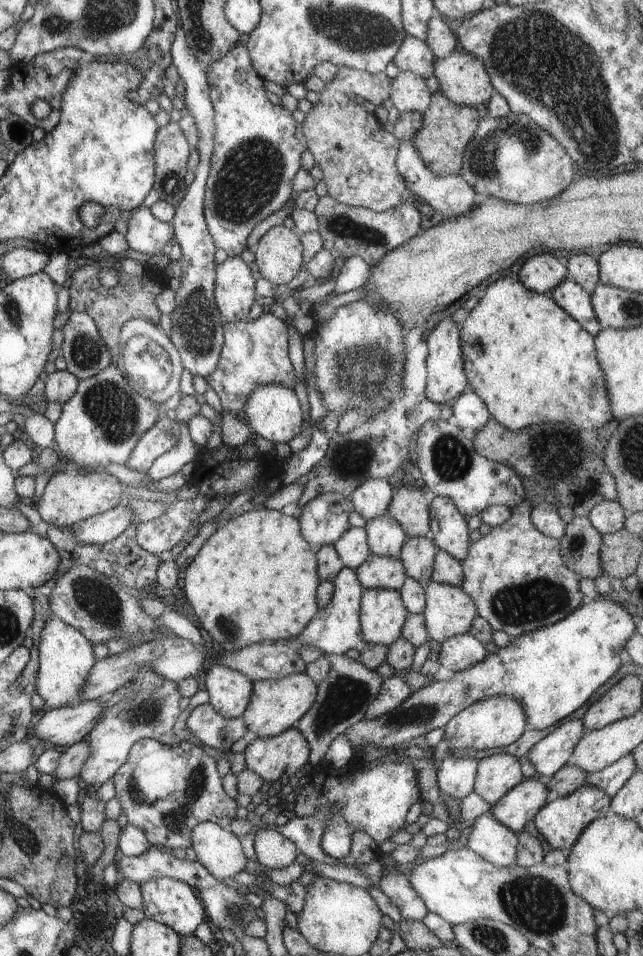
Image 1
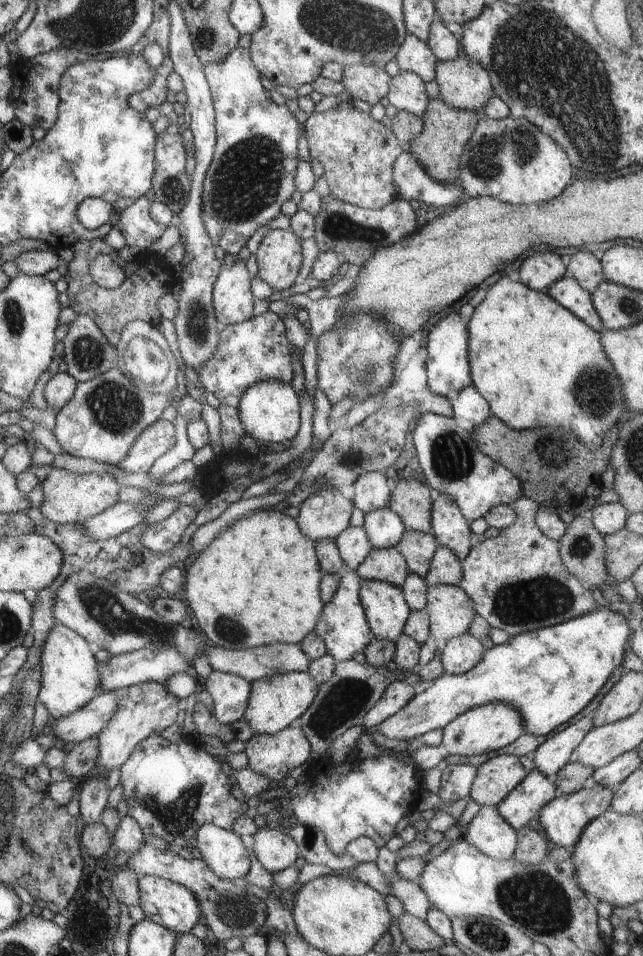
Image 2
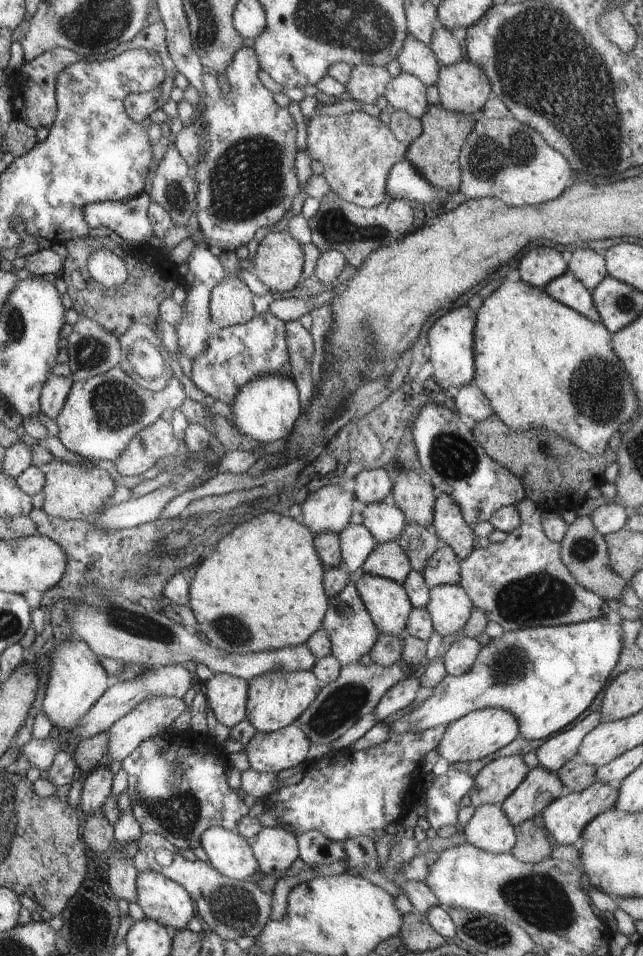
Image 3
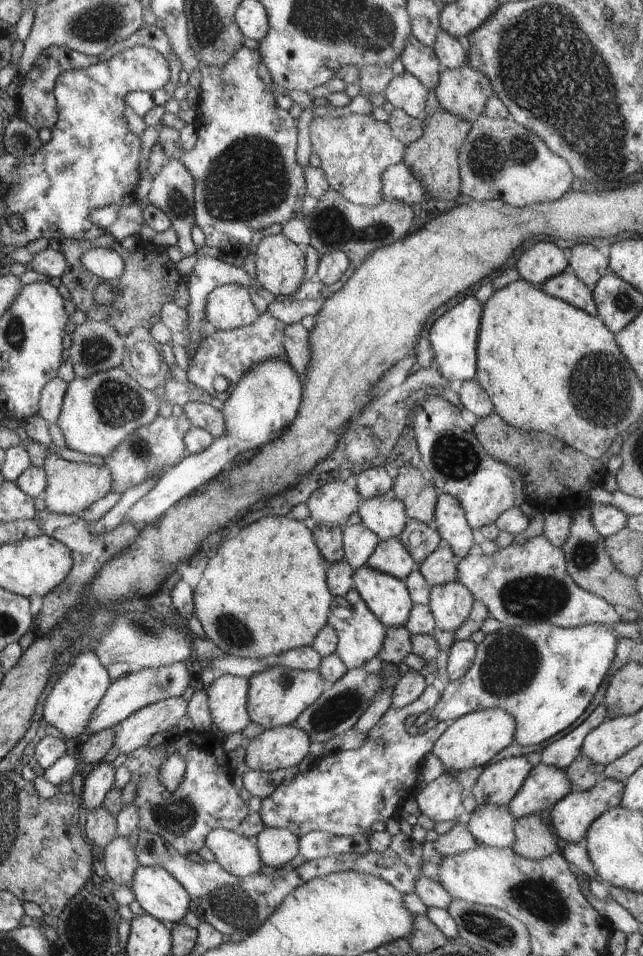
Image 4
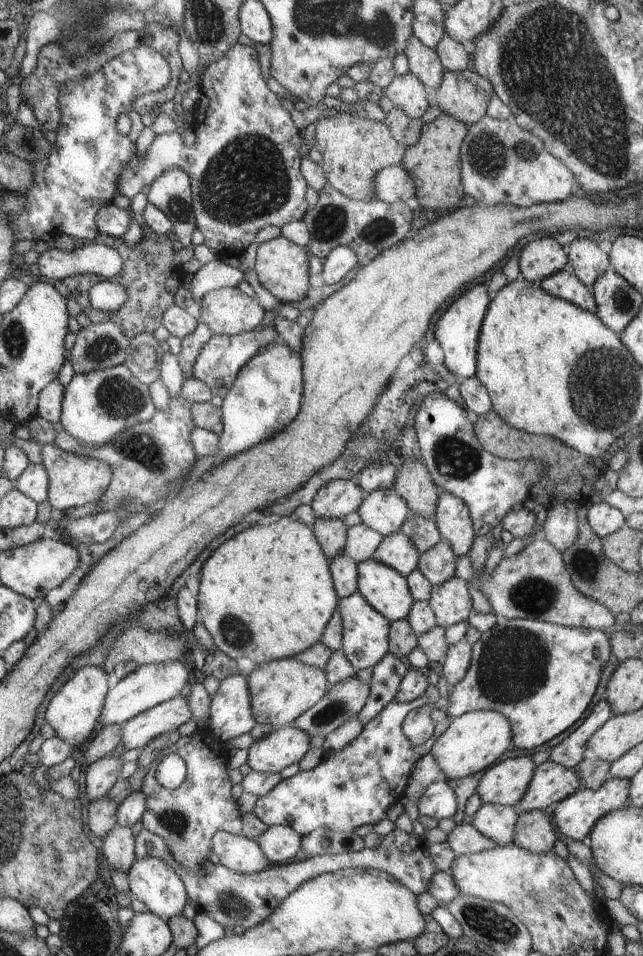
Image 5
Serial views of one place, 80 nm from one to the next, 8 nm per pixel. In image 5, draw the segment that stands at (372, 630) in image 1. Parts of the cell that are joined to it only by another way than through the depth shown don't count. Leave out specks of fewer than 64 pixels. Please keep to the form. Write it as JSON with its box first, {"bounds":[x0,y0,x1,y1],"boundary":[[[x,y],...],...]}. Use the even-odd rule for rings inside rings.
{"bounds":[357,558,415,622],"boundary":[[[369,558],[357,563],[357,592],[390,622],[406,619],[415,601],[407,580],[395,568]]]}

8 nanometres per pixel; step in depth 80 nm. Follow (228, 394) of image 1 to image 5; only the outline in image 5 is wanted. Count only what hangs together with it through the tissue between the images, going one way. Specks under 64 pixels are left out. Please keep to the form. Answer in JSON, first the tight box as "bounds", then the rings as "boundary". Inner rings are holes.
{"bounds":[193,322,280,398],"boundary":[[[274,322],[266,327],[260,324],[254,331],[242,333],[241,335],[213,334],[194,363],[193,376],[196,379],[203,380],[211,390],[224,398],[228,394],[231,384],[236,380],[237,372],[248,362],[248,359],[252,358],[263,346],[278,341],[280,341],[280,336],[275,329]]]}

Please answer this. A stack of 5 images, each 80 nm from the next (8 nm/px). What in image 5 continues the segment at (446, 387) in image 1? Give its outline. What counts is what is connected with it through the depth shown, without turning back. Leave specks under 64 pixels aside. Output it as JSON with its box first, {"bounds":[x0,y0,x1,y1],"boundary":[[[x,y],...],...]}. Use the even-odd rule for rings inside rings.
{"bounds":[434,284,490,378],"boundary":[[[478,284],[465,290],[448,310],[438,318],[434,336],[445,352],[445,365],[456,377],[470,378],[475,374],[475,356],[484,315],[490,304],[487,284]]]}

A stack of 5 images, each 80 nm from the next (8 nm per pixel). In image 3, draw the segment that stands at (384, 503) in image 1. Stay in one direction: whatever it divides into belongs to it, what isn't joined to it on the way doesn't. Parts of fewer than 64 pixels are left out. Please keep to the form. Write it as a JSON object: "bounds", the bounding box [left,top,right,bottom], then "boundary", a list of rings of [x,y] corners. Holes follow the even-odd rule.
{"bounds":[354,468,393,504],"boundary":[[[385,468],[363,470],[354,477],[354,482],[355,498],[366,504],[386,500],[393,487],[393,481]]]}

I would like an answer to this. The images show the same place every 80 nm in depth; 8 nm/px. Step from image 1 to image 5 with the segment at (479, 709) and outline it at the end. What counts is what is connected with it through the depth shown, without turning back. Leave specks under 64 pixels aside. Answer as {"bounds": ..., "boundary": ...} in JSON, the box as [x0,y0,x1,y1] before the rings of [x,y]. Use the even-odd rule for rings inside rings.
{"bounds":[430,711,513,780],"boundary":[[[474,711],[453,719],[450,726],[436,739],[430,754],[448,780],[469,777],[498,762],[506,751],[513,748],[512,725],[496,711]]]}

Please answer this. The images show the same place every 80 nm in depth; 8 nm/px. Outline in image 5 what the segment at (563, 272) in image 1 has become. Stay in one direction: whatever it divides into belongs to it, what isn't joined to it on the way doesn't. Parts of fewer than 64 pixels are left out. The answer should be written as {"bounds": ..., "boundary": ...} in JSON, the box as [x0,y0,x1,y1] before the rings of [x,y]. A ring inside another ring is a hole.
{"bounds":[519,237,568,284],"boundary":[[[541,237],[528,242],[519,252],[520,277],[539,284],[542,279],[568,269],[568,262],[563,246],[556,239]]]}

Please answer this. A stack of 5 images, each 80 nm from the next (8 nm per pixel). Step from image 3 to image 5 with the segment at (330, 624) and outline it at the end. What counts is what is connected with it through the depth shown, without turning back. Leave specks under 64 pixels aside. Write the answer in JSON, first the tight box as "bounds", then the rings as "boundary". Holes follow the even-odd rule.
{"bounds":[337,592,391,670],"boundary":[[[358,592],[339,600],[337,609],[343,622],[343,639],[341,650],[344,651],[350,664],[357,670],[372,668],[389,653],[389,626],[391,622]]]}

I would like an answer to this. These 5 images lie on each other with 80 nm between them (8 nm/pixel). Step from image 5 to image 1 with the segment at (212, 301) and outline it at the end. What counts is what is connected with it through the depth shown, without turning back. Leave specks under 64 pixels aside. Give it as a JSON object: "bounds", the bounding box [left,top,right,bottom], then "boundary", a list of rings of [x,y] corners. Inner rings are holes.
{"bounds":[213,256,256,322],"boundary":[[[240,256],[227,257],[217,264],[213,295],[226,322],[247,321],[256,293],[256,281],[249,264]]]}

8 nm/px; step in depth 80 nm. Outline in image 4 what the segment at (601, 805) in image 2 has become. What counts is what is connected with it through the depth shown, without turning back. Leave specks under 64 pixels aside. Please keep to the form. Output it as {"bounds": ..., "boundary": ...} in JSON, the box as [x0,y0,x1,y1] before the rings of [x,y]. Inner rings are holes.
{"bounds":[550,778,625,843],"boundary":[[[602,778],[591,789],[585,791],[570,791],[562,800],[559,800],[550,812],[552,826],[556,835],[569,843],[577,843],[587,837],[588,829],[596,817],[604,814],[608,809],[621,806],[625,783],[614,779]]]}

